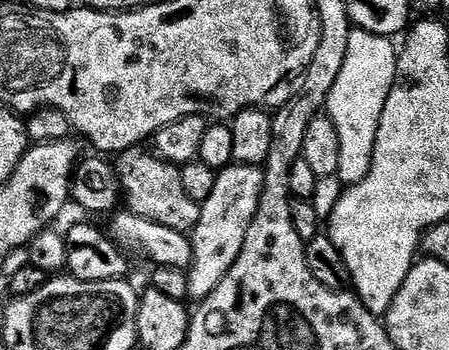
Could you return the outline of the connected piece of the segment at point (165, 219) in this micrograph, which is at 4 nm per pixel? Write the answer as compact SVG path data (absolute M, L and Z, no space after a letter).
M142 148L124 149L114 162L115 174L118 181L131 183L131 197L126 206L130 212L145 217L155 224L175 228L176 231L190 234L199 221L200 202L189 199L185 187L181 187L180 166L171 164L154 152L142 153Z

